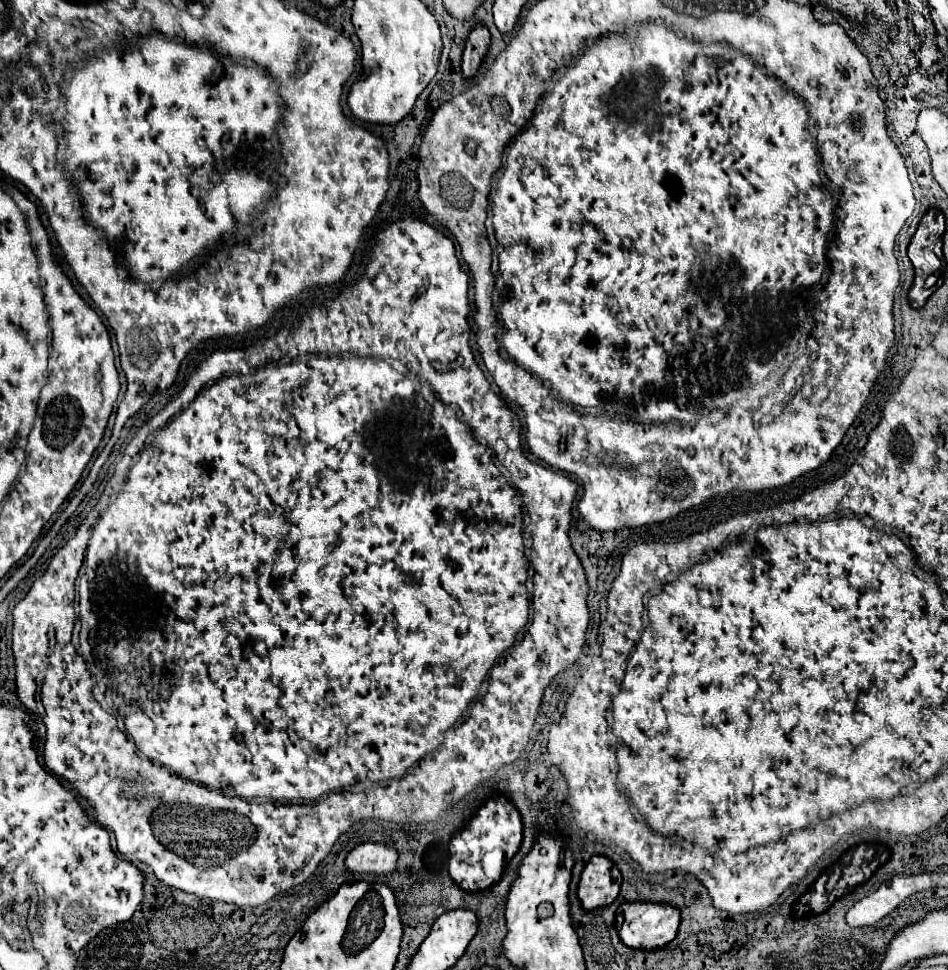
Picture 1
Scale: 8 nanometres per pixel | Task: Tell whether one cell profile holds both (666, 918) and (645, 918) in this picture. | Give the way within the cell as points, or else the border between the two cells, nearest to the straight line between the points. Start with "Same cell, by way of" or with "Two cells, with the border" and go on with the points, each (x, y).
Same cell, by way of (664, 916)

